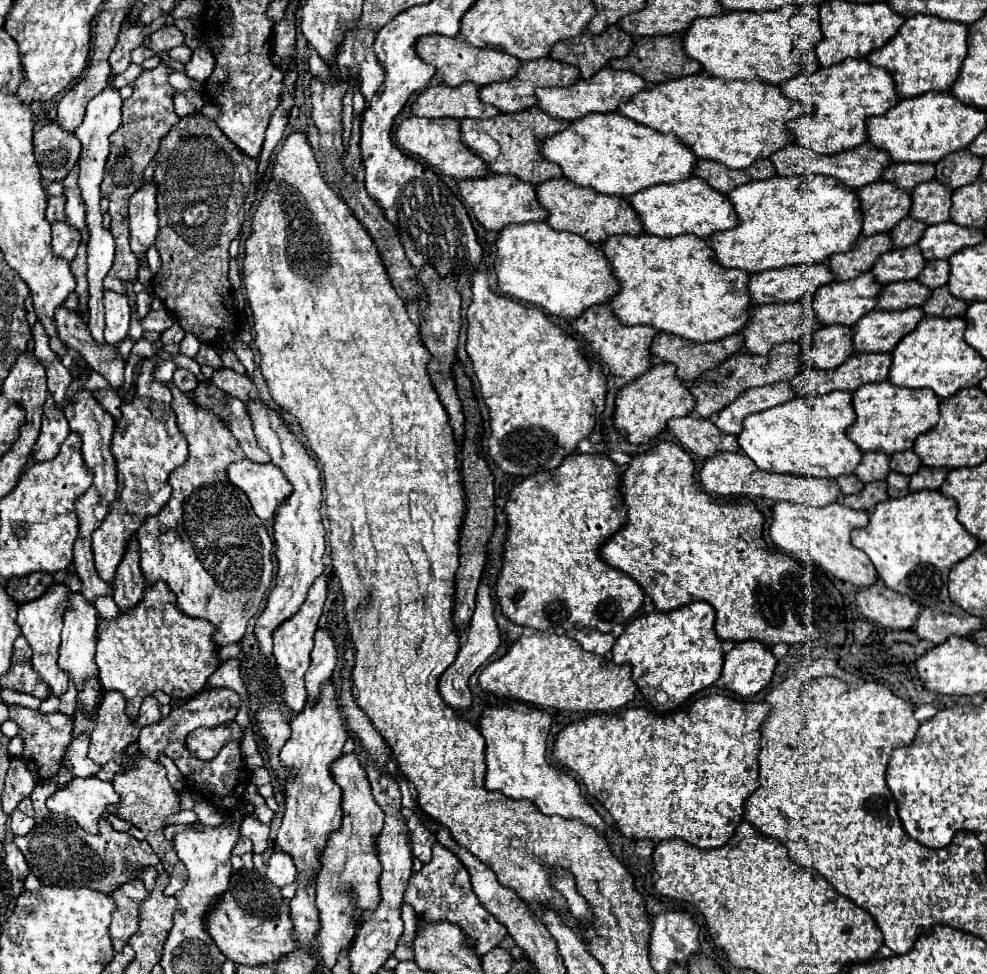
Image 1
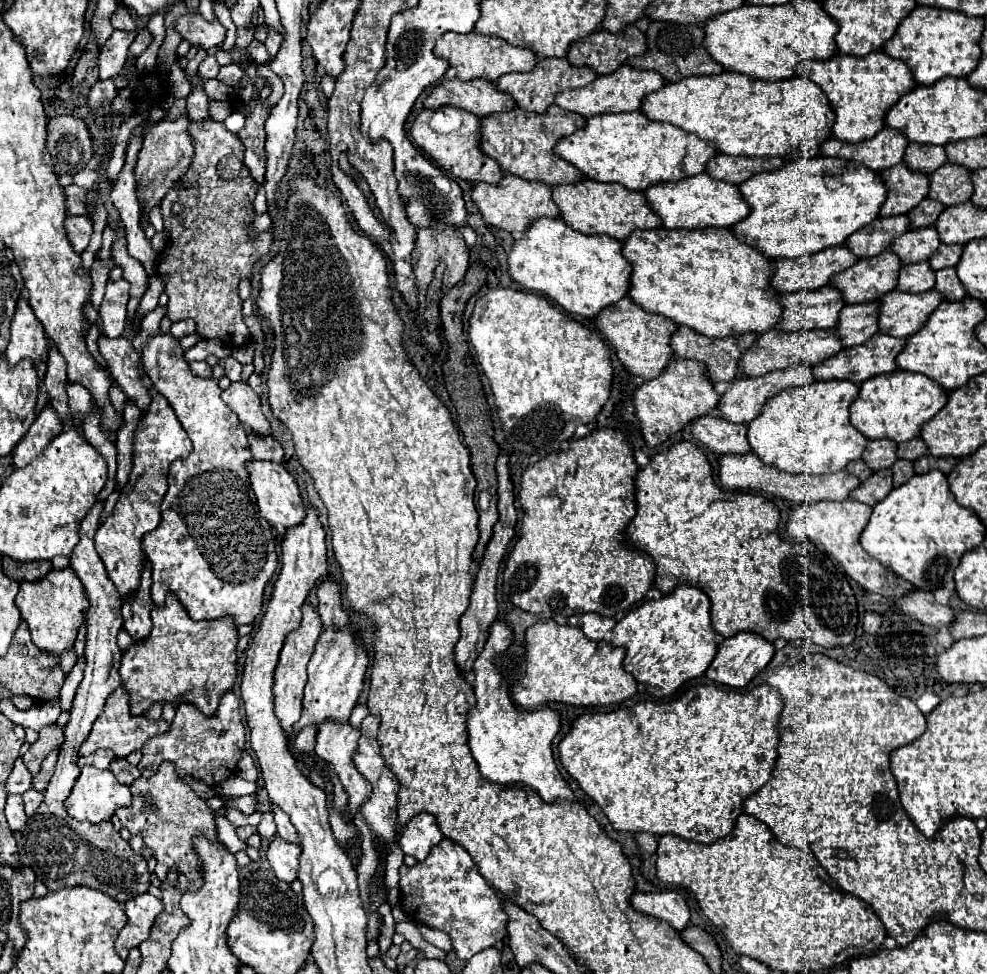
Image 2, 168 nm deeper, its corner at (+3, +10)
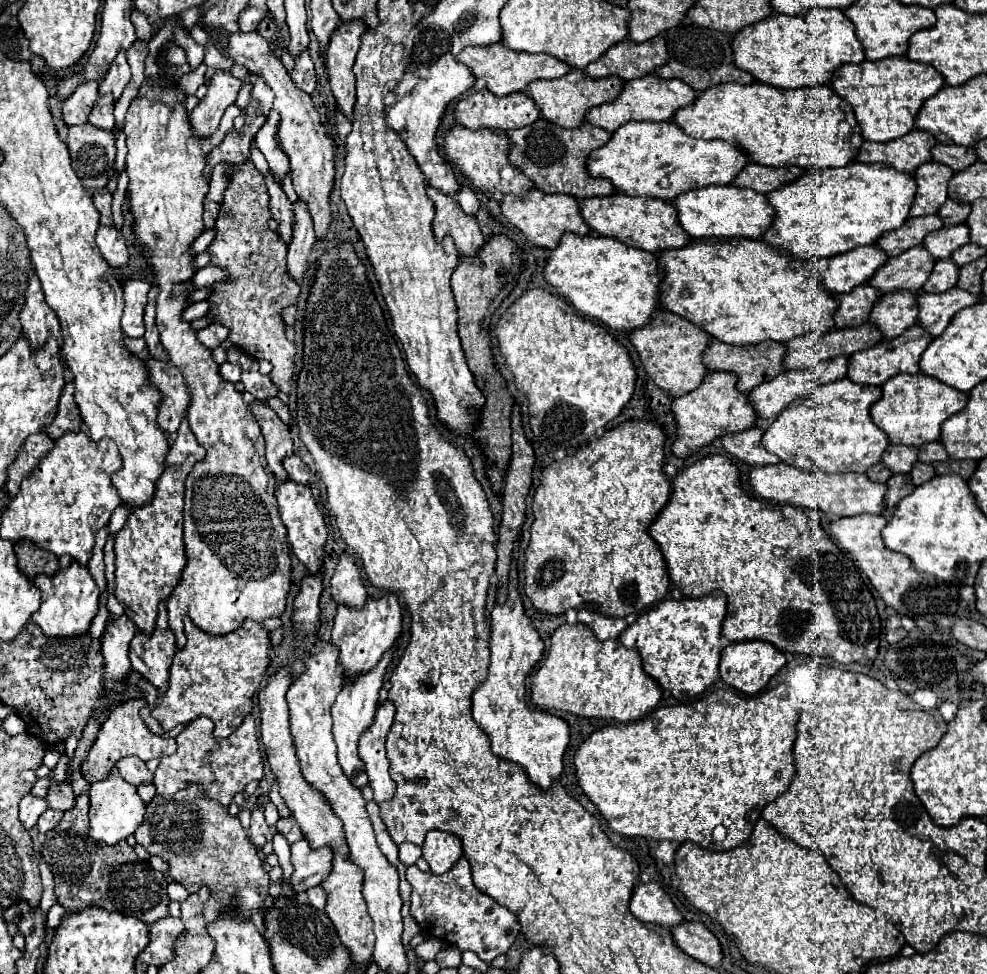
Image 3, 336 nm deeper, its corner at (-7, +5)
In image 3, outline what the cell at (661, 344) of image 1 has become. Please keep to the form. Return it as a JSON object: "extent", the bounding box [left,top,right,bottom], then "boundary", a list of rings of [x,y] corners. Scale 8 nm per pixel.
{"extent":[702,339,786,393],"boundary":[[[712,339],[708,343],[708,349],[702,355],[702,361],[710,371],[732,371],[732,373],[736,373],[738,375],[736,389],[740,389],[742,393],[748,393],[756,385],[760,385],[762,381],[770,381],[784,371],[784,367],[782,367],[784,351],[786,351],[784,343],[778,343],[778,341],[764,341],[760,345],[736,347],[736,345],[728,345],[728,343]]]}

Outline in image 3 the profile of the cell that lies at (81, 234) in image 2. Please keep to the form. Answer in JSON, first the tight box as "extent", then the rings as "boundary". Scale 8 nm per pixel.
{"extent":[96,227,128,267],"boundary":[[[98,227],[96,247],[110,267],[124,267],[128,263],[128,249],[122,233],[114,227]]]}

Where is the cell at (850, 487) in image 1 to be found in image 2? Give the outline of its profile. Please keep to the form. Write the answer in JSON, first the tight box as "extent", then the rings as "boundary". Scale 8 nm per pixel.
{"extent":[850,460,872,480],"boundary":[[[858,460],[858,462],[852,462],[852,464],[850,464],[850,474],[858,476],[860,480],[866,480],[866,478],[872,474],[872,470],[866,466],[864,460]]]}

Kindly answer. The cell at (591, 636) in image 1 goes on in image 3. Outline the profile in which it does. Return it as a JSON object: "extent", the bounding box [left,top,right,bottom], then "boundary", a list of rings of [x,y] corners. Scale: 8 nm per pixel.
{"extent":[578,613,628,641],"boundary":[[[578,613],[578,621],[588,625],[600,641],[618,639],[620,633],[628,627],[628,623],[620,617],[602,617],[602,615],[590,615],[590,613]]]}

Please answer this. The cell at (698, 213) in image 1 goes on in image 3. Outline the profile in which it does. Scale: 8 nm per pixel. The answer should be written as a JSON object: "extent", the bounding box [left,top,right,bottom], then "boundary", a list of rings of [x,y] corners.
{"extent":[674,185,774,239],"boundary":[[[708,185],[702,189],[692,189],[674,199],[678,211],[678,221],[682,229],[696,239],[708,237],[750,237],[760,239],[760,235],[770,227],[774,209],[768,205],[766,195],[752,189],[738,189],[734,185]]]}

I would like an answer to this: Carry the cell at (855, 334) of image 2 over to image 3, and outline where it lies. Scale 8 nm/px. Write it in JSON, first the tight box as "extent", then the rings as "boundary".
{"extent":[868,291,916,339],"boundary":[[[910,291],[882,295],[872,307],[868,321],[880,329],[884,339],[898,337],[906,327],[916,323],[916,295]]]}

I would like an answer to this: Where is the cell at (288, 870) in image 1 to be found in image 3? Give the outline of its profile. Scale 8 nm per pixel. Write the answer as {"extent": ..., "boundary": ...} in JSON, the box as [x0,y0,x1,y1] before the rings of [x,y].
{"extent":[290,839,332,893],"boundary":[[[302,839],[290,847],[292,851],[292,887],[296,893],[304,893],[310,887],[320,885],[332,867],[332,851],[328,849],[310,849],[308,841]]]}

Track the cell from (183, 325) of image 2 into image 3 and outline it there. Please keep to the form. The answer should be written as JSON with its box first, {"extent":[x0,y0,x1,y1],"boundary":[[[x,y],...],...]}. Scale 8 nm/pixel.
{"extent":[196,323,228,349],"boundary":[[[212,323],[212,325],[204,327],[204,329],[198,329],[196,335],[198,335],[198,339],[200,339],[200,343],[202,343],[204,347],[214,349],[214,347],[218,347],[218,345],[228,337],[228,329],[226,329],[224,325]]]}

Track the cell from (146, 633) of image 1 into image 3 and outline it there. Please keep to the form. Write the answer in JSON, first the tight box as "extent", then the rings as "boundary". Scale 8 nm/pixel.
{"extent":[152,617,268,737],"boundary":[[[184,617],[184,633],[186,645],[174,653],[168,689],[158,693],[152,717],[162,725],[164,731],[170,731],[178,723],[186,725],[204,715],[212,719],[216,737],[228,737],[250,713],[252,699],[268,667],[268,631],[260,623],[246,619],[240,629],[228,635],[208,635]]]}

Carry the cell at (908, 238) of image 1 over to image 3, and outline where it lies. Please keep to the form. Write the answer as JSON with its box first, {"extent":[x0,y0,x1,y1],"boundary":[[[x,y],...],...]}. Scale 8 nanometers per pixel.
{"extent":[938,199,970,225],"boundary":[[[946,199],[946,203],[938,209],[940,219],[944,219],[944,225],[960,225],[970,213],[970,203],[956,203],[954,199]]]}

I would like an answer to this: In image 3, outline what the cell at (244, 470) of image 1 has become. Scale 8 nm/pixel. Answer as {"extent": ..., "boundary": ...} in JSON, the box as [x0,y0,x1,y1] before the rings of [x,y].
{"extent":[274,479,328,573],"boundary":[[[286,479],[286,481],[278,483],[274,495],[276,495],[276,501],[278,501],[280,519],[288,529],[288,541],[290,541],[292,551],[306,565],[306,569],[310,573],[316,573],[318,567],[320,567],[320,561],[324,557],[324,543],[326,543],[328,529],[324,525],[322,513],[316,507],[316,501],[314,501],[314,497],[310,493],[310,487],[304,487],[300,483],[292,481],[292,479]]]}

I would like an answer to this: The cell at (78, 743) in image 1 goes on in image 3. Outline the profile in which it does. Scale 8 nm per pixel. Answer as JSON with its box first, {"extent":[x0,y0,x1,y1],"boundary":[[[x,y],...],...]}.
{"extent":[114,757,152,785],"boundary":[[[124,757],[120,761],[116,761],[114,767],[124,781],[132,783],[132,785],[140,785],[140,783],[150,783],[152,781],[152,773],[146,769],[142,759],[136,757]]]}

